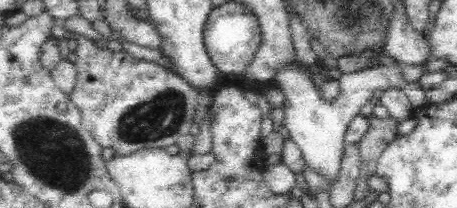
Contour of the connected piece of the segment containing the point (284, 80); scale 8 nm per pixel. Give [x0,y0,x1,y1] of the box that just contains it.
[273,61,426,186]

